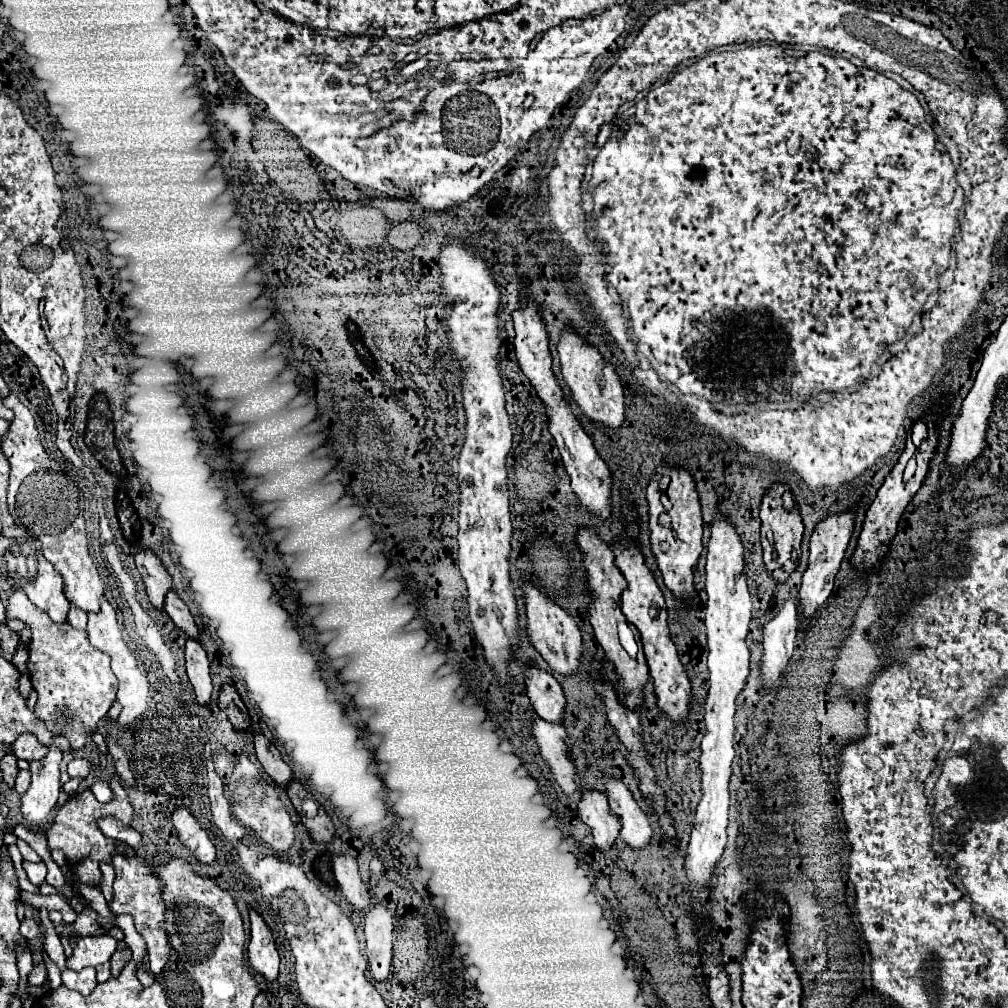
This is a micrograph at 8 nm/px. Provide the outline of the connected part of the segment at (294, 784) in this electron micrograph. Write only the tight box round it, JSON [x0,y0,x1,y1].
[288,780,308,810]

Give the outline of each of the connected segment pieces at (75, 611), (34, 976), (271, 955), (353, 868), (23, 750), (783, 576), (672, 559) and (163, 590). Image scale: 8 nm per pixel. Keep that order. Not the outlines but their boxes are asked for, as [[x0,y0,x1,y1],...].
[[68,606,88,632],[28,963,47,986],[248,912,278,982],[334,856,370,910],[12,734,46,762],[760,484,802,582],[646,468,702,606],[136,552,172,610]]

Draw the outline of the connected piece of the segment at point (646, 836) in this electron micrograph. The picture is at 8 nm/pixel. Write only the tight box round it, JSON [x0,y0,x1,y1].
[606,780,652,850]

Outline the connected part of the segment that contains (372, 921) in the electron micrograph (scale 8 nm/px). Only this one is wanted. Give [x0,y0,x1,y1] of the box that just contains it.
[364,906,394,982]

